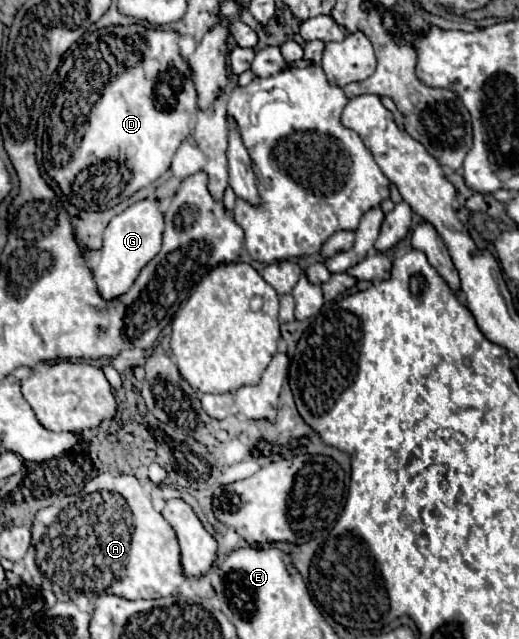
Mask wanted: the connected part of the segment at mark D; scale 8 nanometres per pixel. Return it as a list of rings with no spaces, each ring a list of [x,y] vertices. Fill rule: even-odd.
[[[143,24],[95,30],[95,58],[99,58],[99,66],[107,66],[107,70],[111,70],[111,78],[115,78],[115,82],[103,90],[99,106],[91,110],[87,130],[83,130],[83,138],[79,138],[79,146],[75,146],[75,154],[71,154],[71,162],[67,162],[67,170],[47,172],[57,180],[63,194],[83,210],[107,210],[165,174],[179,144],[189,136],[189,120],[197,110],[197,92],[191,68],[179,52],[179,34],[175,34],[175,30],[157,30]]]

